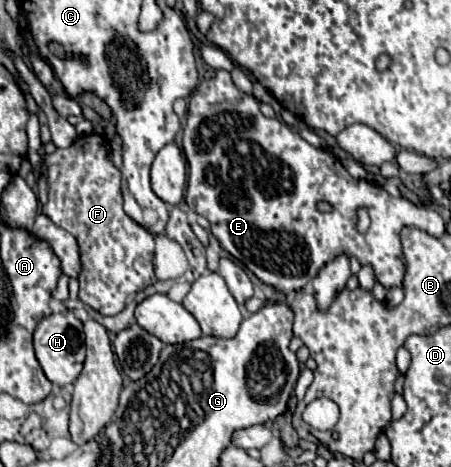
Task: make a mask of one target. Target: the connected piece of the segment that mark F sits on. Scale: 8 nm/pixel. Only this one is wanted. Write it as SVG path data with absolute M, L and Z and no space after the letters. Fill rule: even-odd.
M97 133L81 135L71 147L47 155L45 167L49 201L43 205L43 213L79 243L83 267L79 275L79 299L101 315L121 313L131 295L141 293L157 281L153 271L155 237L123 211L121 171L111 163L105 139ZM69 179L83 179L79 197L75 189L67 187Z

